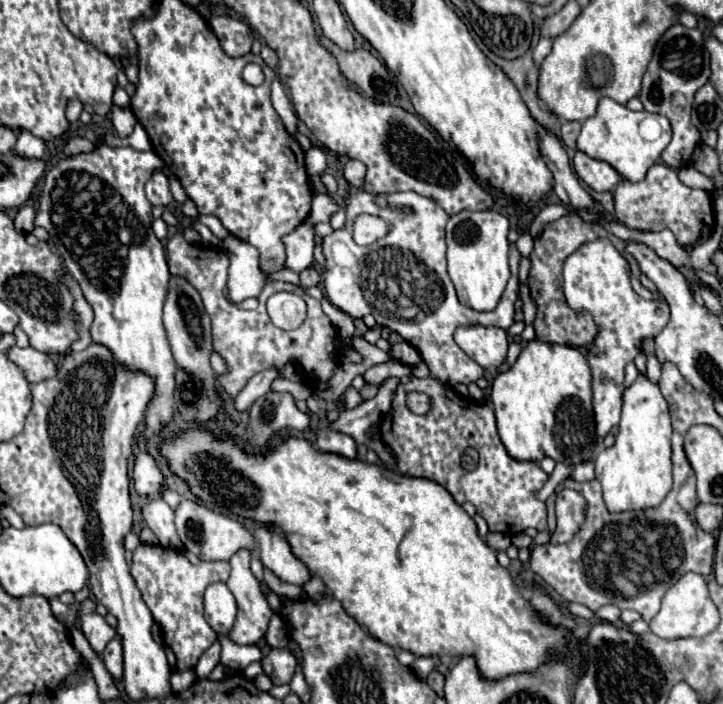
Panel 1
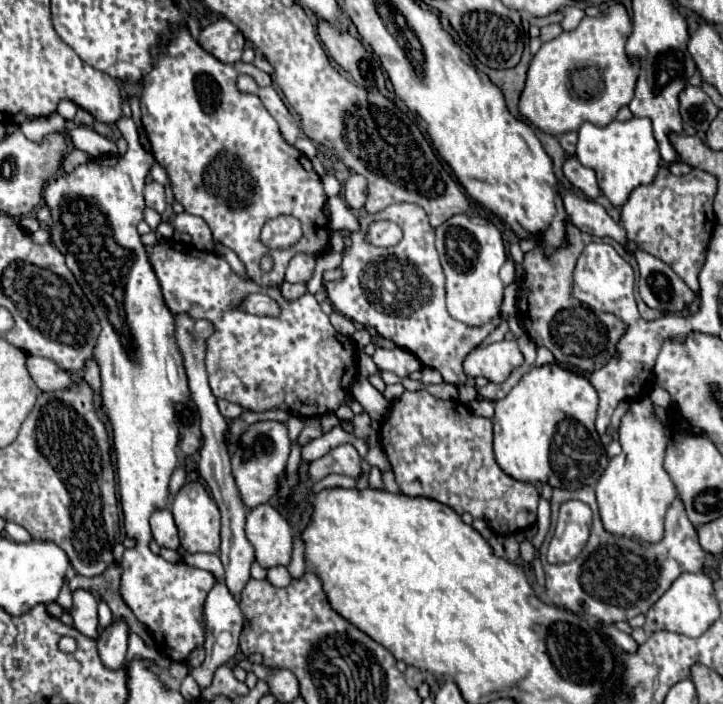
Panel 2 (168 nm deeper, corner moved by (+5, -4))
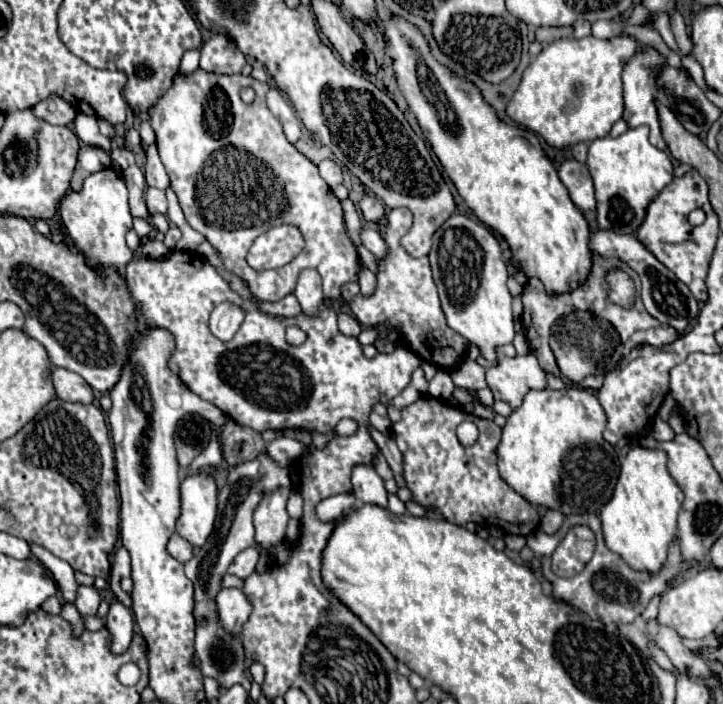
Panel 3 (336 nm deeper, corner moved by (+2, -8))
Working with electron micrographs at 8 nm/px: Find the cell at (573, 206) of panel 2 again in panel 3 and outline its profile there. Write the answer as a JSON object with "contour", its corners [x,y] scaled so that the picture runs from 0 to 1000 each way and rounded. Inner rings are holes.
{"contour":[[[833,324],[816,330],[816,352],[824,355],[827,361],[835,364],[855,364],[863,372],[869,372],[869,378],[874,384],[882,386],[885,398],[888,398],[888,429],[896,440],[899,449],[905,449],[907,455],[913,455],[916,460],[924,460],[929,466],[935,466],[938,472],[946,472],[957,455],[965,449],[968,438],[963,423],[957,420],[957,415],[952,412],[952,406],[946,401],[941,401],[929,384],[924,384],[916,372],[910,372],[893,352],[888,344],[882,344],[880,335],[860,335],[855,330],[838,330]]]}

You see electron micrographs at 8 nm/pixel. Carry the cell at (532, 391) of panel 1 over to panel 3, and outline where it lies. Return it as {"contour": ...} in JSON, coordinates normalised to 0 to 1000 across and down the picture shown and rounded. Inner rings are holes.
{"contour":[[[786,548],[777,554],[733,554],[725,563],[722,577],[711,580],[700,594],[700,605],[694,608],[694,622],[689,631],[689,665],[697,685],[711,693],[730,713],[769,722],[780,730],[805,730],[822,727],[830,730],[830,722],[844,710],[849,688],[855,682],[852,639],[833,622],[838,605],[838,588],[827,574],[827,565],[819,554]]]}

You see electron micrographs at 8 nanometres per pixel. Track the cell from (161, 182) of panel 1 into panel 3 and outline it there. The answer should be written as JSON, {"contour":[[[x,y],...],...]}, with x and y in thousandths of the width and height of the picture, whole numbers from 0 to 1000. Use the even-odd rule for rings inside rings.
{"contour":[[[205,267],[199,281],[202,281],[202,290],[205,290],[207,304],[230,304],[232,287],[230,287],[230,276],[227,276],[227,270],[219,270],[219,267]]]}

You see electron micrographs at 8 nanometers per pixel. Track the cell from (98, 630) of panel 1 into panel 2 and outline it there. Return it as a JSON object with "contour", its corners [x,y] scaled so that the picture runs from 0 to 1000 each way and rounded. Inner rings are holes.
{"contour":[[[104,838],[101,841],[101,861],[98,861],[98,875],[104,881],[104,892],[123,903],[123,906],[134,906],[134,849],[123,841],[123,838]]]}

